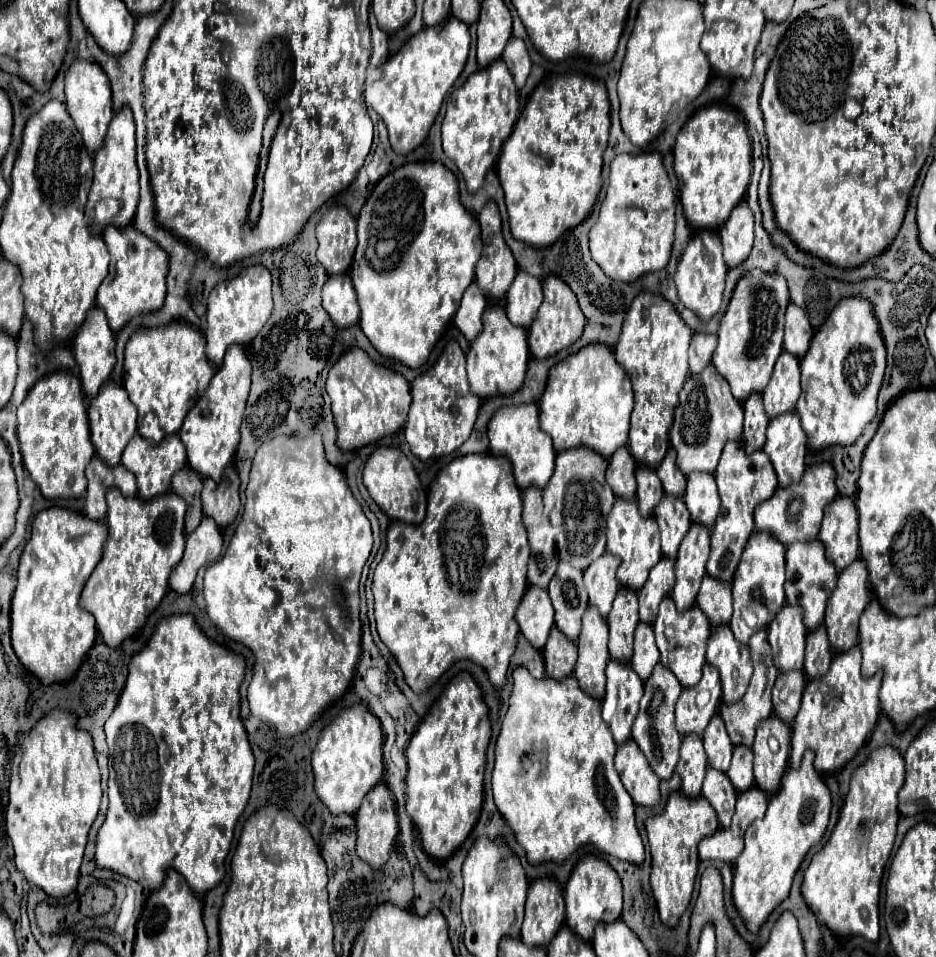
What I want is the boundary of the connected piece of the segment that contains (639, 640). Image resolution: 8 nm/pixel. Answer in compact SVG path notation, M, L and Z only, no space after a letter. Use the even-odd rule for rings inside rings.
M639 623L635 629L635 651L631 657L631 669L635 669L641 681L647 681L657 663L659 663L659 649L655 645L653 627L649 623Z

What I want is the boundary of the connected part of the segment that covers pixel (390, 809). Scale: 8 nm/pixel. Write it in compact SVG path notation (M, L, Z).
M385 783L375 785L363 799L361 809L355 813L357 821L357 855L367 861L373 869L381 869L391 853L391 847L395 843L395 837L399 833L397 827L397 813L395 813L395 801L391 797L391 791L387 789Z

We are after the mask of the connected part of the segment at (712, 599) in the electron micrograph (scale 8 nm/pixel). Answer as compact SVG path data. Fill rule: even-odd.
M705 575L699 595L697 595L697 607L707 615L711 627L727 625L731 619L731 613L733 613L731 585Z

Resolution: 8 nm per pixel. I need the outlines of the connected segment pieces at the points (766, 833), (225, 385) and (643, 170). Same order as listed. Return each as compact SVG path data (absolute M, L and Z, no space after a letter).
M809 749L803 755L799 769L789 769L783 777L781 789L771 795L767 813L755 821L745 833L745 849L733 865L733 905L751 933L759 933L763 921L787 897L793 877L807 855L817 845L827 829L831 813L831 793L813 769L815 753Z
M231 345L227 349L227 357L219 371L213 375L207 391L201 395L197 405L187 413L183 427L179 429L179 437L187 449L189 465L203 477L221 481L223 469L233 461L235 449L239 445L239 427L245 413L245 403L251 385L251 363L243 347Z
M617 155L611 163L609 189L597 223L589 231L589 249L595 263L617 281L635 281L669 263L675 239L677 193L665 171L661 155Z

